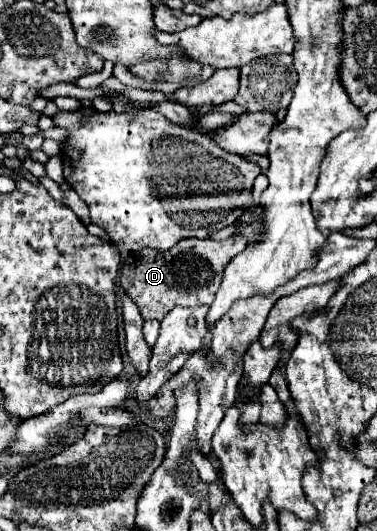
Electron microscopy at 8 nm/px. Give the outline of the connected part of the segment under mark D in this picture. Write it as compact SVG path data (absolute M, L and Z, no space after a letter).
M232 235L224 241L212 239L184 239L176 243L168 251L156 249L140 249L136 253L124 255L122 261L122 289L126 295L138 305L140 315L144 319L158 319L166 317L174 307L198 307L198 305L212 305L216 291L220 289L220 281L224 275L224 267L228 259L236 253L246 249L244 235Z

